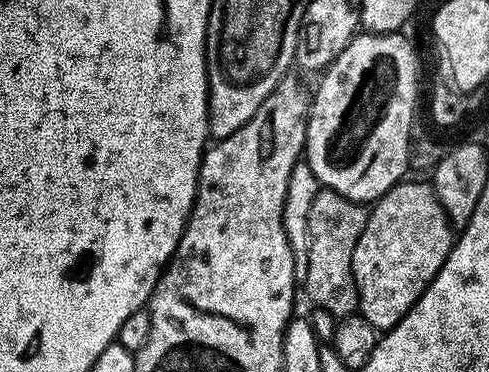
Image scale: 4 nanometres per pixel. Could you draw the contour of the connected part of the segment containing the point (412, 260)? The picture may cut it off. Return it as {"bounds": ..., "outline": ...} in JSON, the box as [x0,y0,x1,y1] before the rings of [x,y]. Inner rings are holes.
{"bounds":[352,182,456,333],"outline":[[[406,182],[395,183],[369,208],[364,233],[360,233],[360,241],[356,241],[356,253],[352,253],[352,273],[358,290],[358,311],[378,333],[391,331],[402,320],[404,313],[408,313],[408,309],[416,305],[424,289],[436,277],[436,273],[440,273],[456,238],[455,228],[450,226],[433,186],[429,182]]]}

